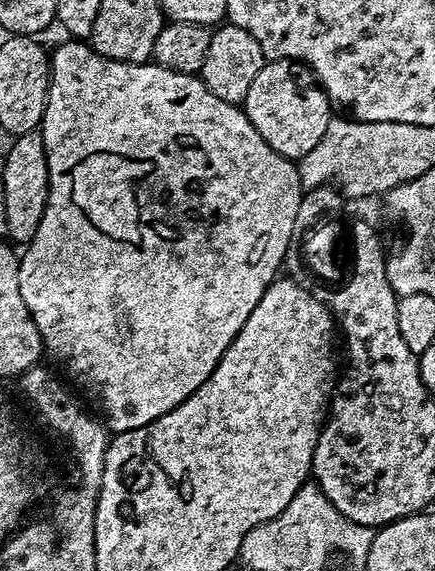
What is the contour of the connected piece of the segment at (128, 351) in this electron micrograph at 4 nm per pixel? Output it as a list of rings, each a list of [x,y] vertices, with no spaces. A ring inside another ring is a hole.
[[[82,40],[64,42],[56,53],[50,54],[51,86],[41,126],[49,171],[47,206],[37,235],[26,246],[24,253],[27,254],[22,254],[19,262],[19,286],[21,299],[25,299],[25,307],[29,307],[33,323],[41,331],[44,350],[63,361],[64,371],[75,380],[74,388],[80,394],[87,393],[88,399],[99,408],[98,416],[104,426],[123,433],[161,419],[161,415],[185,403],[213,375],[221,355],[225,355],[229,343],[245,327],[245,319],[249,319],[253,307],[257,307],[261,295],[265,295],[284,264],[286,248],[297,233],[297,207],[303,201],[305,190],[300,185],[296,162],[273,151],[257,135],[257,127],[249,123],[242,108],[217,99],[198,76],[169,71],[154,63],[130,65],[110,61]]]

